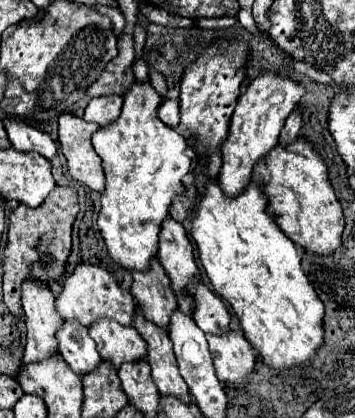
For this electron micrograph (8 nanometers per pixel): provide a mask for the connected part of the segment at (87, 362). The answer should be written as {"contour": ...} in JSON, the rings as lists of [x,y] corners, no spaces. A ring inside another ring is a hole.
{"contour":[[[75,319],[63,321],[63,325],[55,335],[57,335],[57,343],[59,343],[57,349],[61,357],[69,363],[69,367],[77,375],[85,375],[101,363],[95,343],[87,333],[87,327],[83,327],[79,321]]]}

